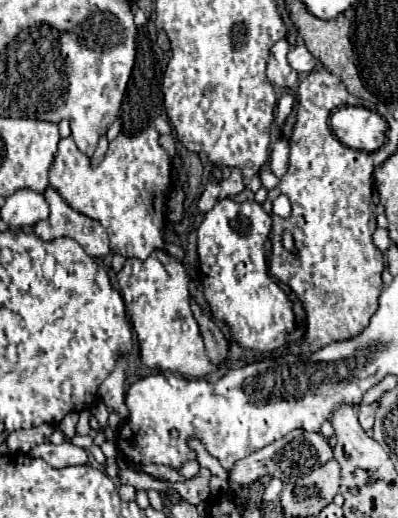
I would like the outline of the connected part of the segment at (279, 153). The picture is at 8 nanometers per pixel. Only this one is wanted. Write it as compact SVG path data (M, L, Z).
M278 137L272 145L272 155L270 155L270 169L272 173L280 179L286 169L288 169L288 139L286 137Z

